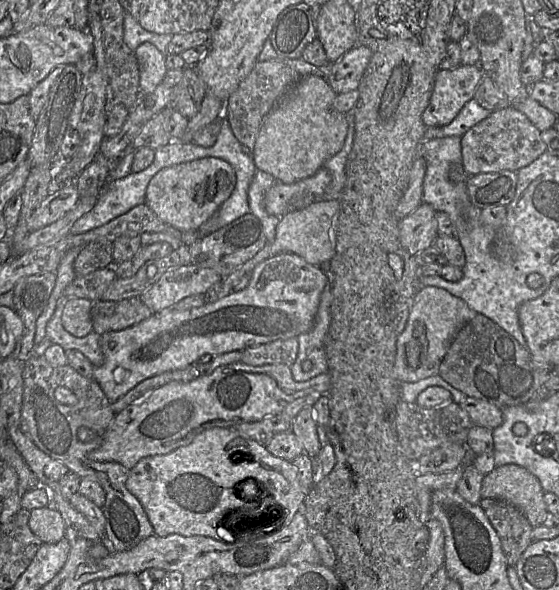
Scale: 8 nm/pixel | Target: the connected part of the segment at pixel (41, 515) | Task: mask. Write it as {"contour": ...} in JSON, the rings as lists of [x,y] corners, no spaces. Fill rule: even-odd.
{"contour":[[[48,506],[30,511],[29,527],[43,543],[57,543],[65,536],[65,521],[59,510]]]}

